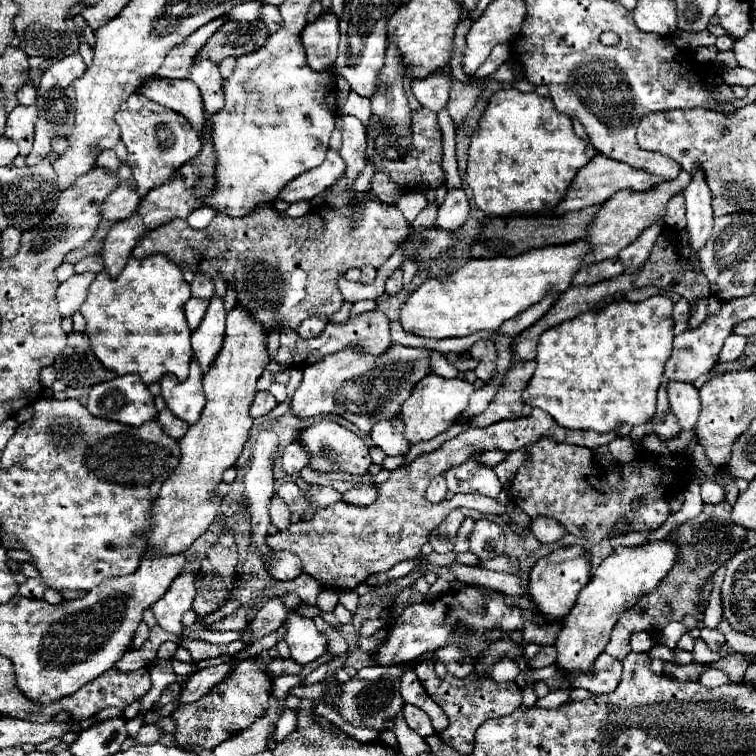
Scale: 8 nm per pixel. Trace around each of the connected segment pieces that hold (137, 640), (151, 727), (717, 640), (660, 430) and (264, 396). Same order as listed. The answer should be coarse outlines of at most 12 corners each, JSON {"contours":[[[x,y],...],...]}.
{"contours":[[[138,626],[130,650],[142,648],[150,636],[150,628]],[[144,724],[136,738],[126,738],[124,748],[154,744],[162,732],[156,724]],[[702,628],[702,640],[712,652],[726,642],[716,628]],[[672,412],[652,426],[662,442],[676,438],[682,430]],[[258,392],[252,402],[252,418],[266,416],[278,406],[270,392]]]}

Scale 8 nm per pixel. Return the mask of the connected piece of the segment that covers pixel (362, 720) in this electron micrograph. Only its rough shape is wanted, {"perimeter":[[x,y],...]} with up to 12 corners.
{"perimeter":[[368,666],[342,684],[340,716],[382,730],[404,706],[408,666]]}

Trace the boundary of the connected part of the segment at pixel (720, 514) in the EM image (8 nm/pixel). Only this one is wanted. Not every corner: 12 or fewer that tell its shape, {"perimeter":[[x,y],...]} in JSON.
{"perimeter":[[726,502],[704,504],[666,540],[674,568],[628,608],[606,652],[622,660],[634,632],[704,618],[704,584],[746,542]]}

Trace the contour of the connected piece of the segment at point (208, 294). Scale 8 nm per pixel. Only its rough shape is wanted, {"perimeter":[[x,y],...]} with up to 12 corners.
{"perimeter":[[194,276],[192,296],[212,298],[214,282],[206,276]]}

